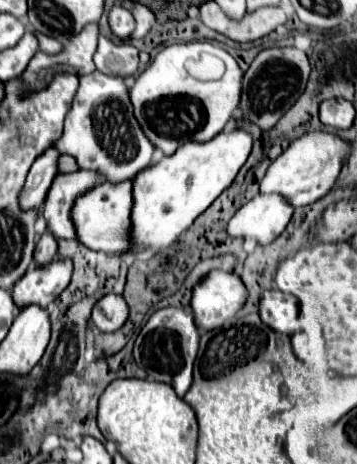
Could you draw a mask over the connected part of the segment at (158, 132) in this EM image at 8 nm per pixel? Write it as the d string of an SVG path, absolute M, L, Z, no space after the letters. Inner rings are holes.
M193 41L159 51L153 63L137 77L129 95L145 135L163 155L173 155L187 141L207 141L223 131L239 107L241 81L239 63L223 47L209 41Z

